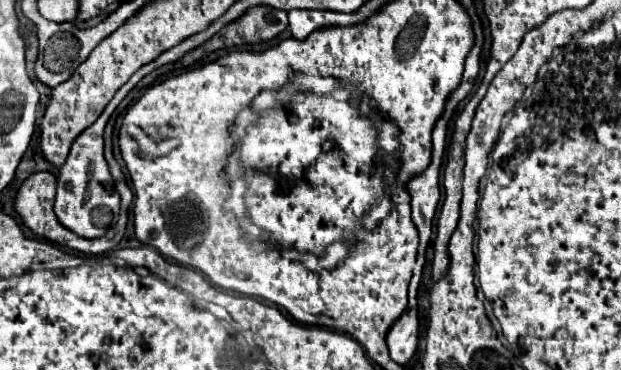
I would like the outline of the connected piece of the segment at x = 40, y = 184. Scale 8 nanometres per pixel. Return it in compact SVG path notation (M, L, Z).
M106 134L106 160L108 160L110 172L112 172L112 176L114 176L116 188L118 188L118 192L120 192L120 196L122 196L122 210L120 210L120 218L118 218L116 226L114 226L112 230L108 230L102 238L90 240L90 238L76 236L76 234L72 234L68 228L64 228L64 226L58 222L58 218L56 218L56 214L54 214L56 178L54 178L50 172L38 172L38 174L30 176L30 178L20 186L18 198L16 198L16 210L18 210L18 214L22 216L24 224L26 224L34 234L38 234L38 236L42 236L42 238L48 238L48 240L52 240L52 242L58 242L58 244L62 244L62 246L68 246L68 248L72 248L72 250L84 252L84 254L104 254L104 252L110 252L112 248L116 248L118 242L122 240L124 232L126 232L128 208L130 208L130 204L132 204L134 194L132 194L132 190L128 188L128 184L126 184L126 180L124 180L124 174L122 174L122 170L120 170L120 164L118 164L116 158L112 156L112 134Z

